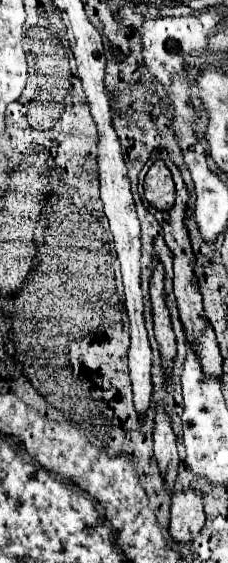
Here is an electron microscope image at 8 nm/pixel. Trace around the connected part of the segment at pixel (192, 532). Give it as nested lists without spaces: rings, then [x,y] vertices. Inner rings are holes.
[[[175,488],[171,496],[171,524],[169,534],[175,542],[187,544],[195,540],[205,526],[205,512],[201,502],[201,492],[197,490],[181,490]]]

